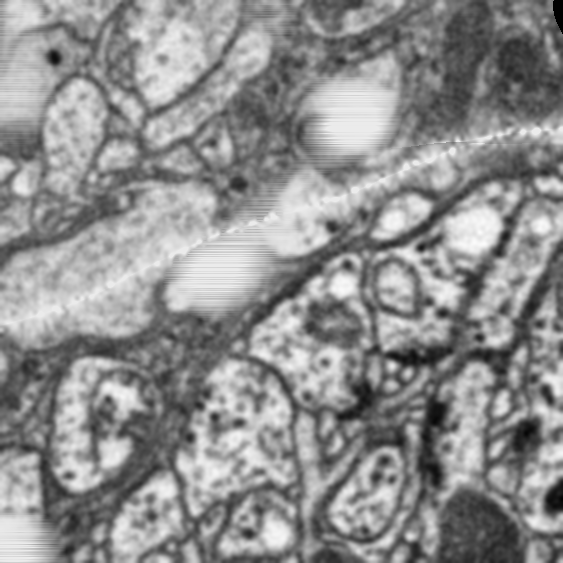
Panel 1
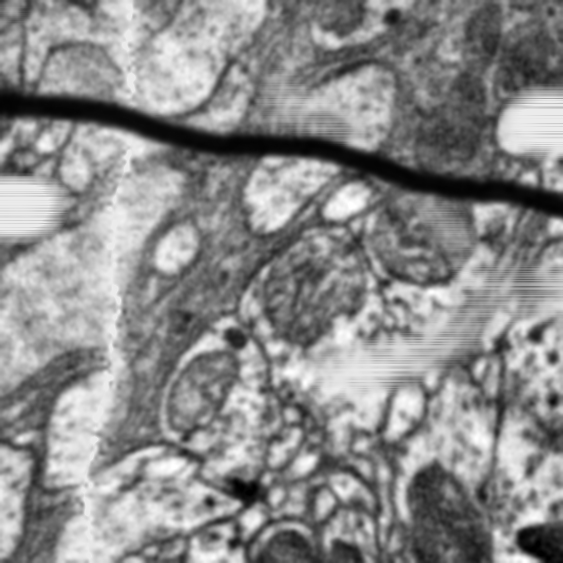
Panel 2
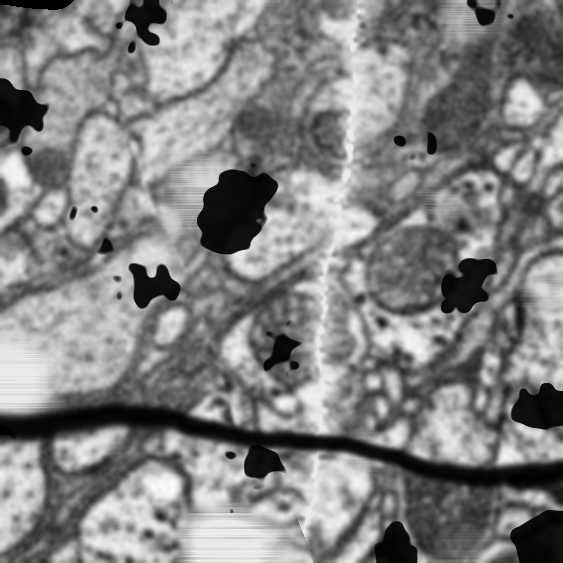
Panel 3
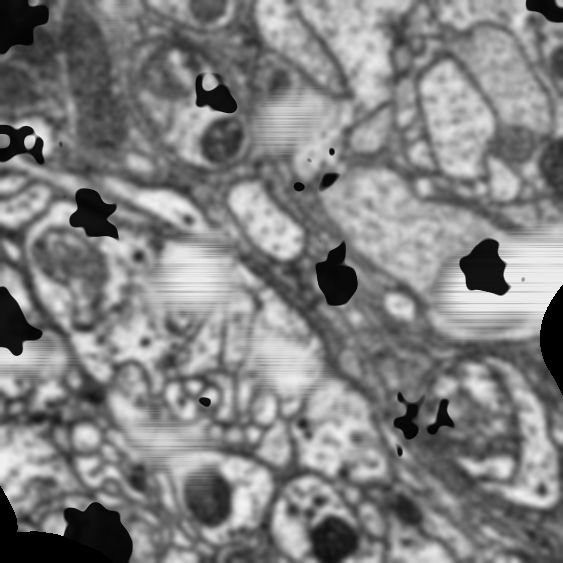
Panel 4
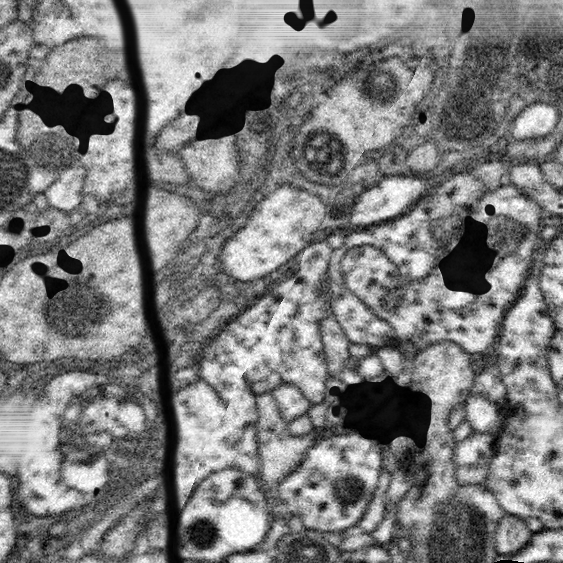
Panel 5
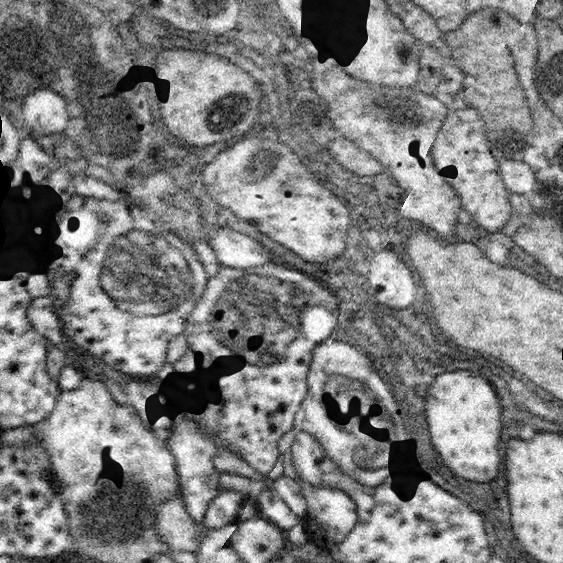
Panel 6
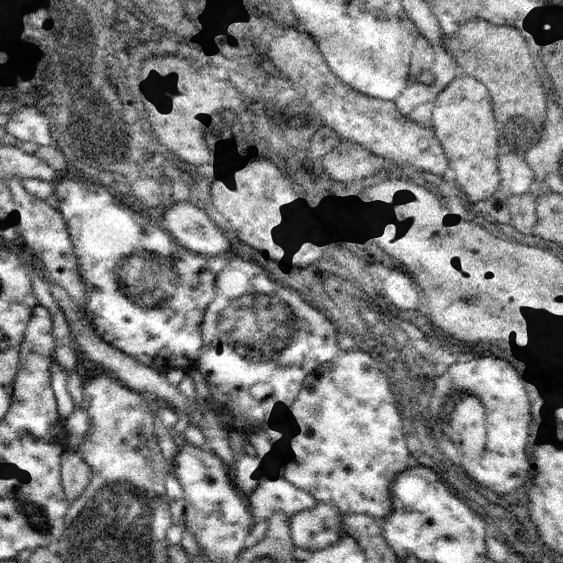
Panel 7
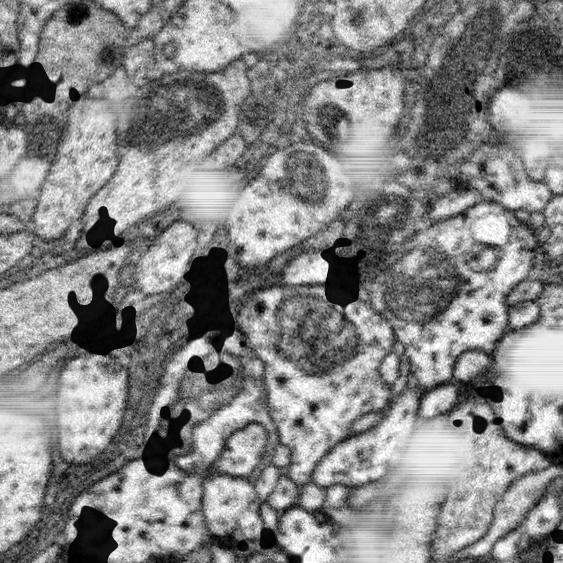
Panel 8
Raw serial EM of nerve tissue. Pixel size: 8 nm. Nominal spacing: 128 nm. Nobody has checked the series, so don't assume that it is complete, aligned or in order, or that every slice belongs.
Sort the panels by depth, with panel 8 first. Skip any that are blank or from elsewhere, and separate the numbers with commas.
8, 6, 2, 3, 7, 1, 5, 4

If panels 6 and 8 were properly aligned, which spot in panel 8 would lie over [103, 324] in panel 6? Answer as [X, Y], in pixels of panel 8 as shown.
[460, 330]

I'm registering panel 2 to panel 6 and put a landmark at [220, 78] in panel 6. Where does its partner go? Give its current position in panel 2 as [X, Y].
[330, 97]

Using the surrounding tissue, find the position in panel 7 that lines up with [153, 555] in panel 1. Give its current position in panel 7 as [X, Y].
[432, 559]

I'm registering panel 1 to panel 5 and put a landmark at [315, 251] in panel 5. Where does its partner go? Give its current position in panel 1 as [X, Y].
[344, 261]

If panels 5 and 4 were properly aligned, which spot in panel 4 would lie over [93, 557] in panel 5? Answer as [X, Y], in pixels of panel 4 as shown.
[483, 547]

